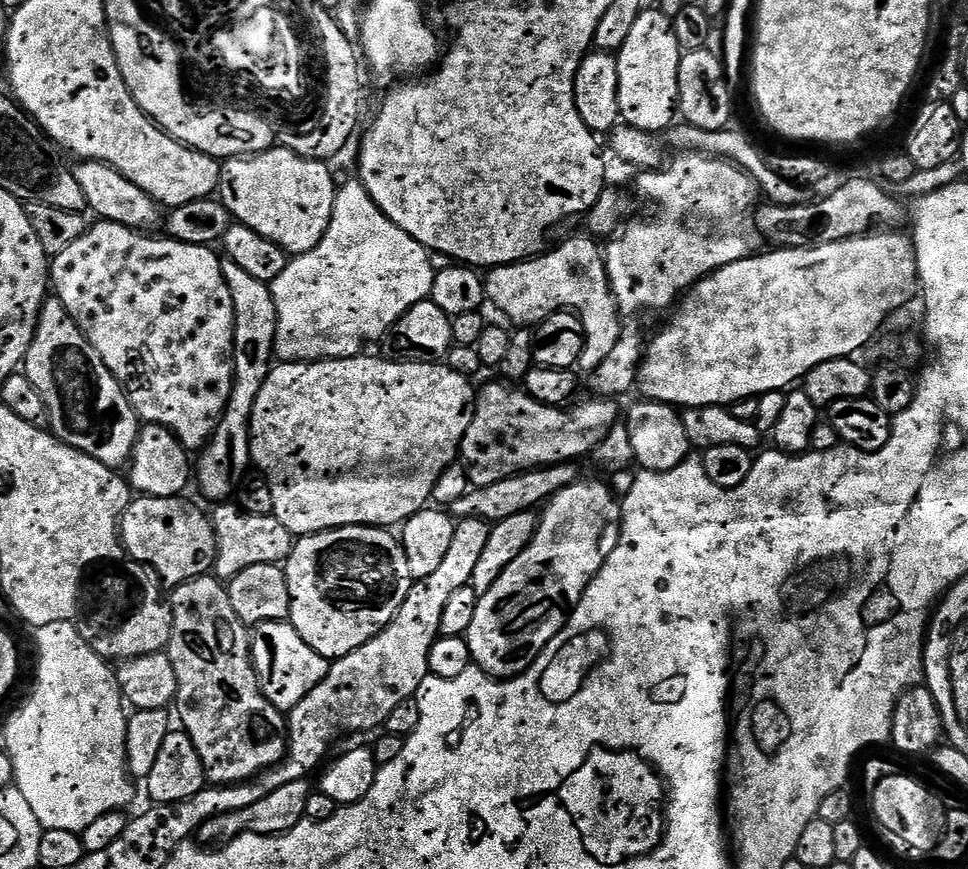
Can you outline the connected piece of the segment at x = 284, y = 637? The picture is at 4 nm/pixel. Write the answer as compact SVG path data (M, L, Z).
M271 620L268 624L255 625L251 633L252 665L260 683L260 692L282 713L289 713L326 678L330 662L318 654L298 634L290 622Z

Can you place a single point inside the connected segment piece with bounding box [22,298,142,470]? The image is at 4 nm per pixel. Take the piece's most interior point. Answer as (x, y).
(88, 409)

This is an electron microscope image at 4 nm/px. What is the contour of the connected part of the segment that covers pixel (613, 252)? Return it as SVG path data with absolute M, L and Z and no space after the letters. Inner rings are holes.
M681 151L679 154L676 154L676 157L672 161L670 160L661 167L644 170L637 175L640 177L636 180L636 188L640 191L641 198L649 204L648 213L645 216L634 217L635 215L633 215L631 218L625 219L617 227L616 231L612 233L610 239L602 248L604 265L608 271L608 281L612 287L612 297L616 300L616 307L628 318L636 318L639 312L666 311L665 313L667 313L683 297L684 293L688 289L693 288L698 281L705 280L711 272L717 272L722 266L730 266L734 262L744 260L753 251L751 242L744 237L744 219L747 216L749 219L750 213L758 204L758 201L756 201L756 196L758 197L758 185L756 181L744 169L733 164L732 161L722 160L718 156L710 156L707 152Z

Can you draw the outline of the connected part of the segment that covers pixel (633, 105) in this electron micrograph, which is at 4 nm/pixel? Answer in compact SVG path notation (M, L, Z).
M659 10L641 11L638 22L634 22L616 56L618 102L623 123L643 132L657 134L673 127L678 116L678 66L681 55L672 17Z

